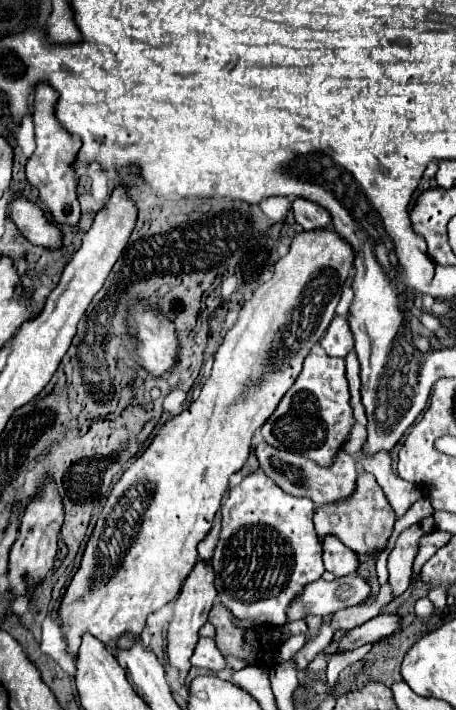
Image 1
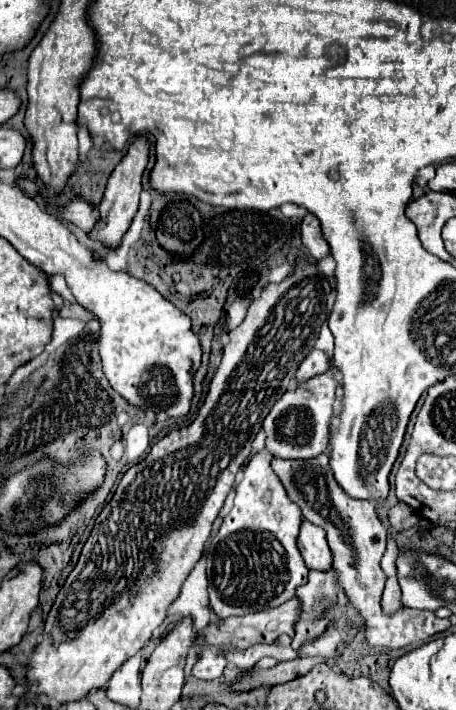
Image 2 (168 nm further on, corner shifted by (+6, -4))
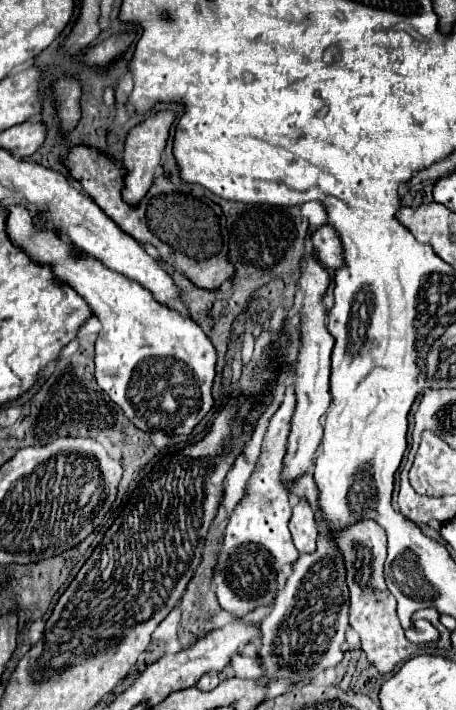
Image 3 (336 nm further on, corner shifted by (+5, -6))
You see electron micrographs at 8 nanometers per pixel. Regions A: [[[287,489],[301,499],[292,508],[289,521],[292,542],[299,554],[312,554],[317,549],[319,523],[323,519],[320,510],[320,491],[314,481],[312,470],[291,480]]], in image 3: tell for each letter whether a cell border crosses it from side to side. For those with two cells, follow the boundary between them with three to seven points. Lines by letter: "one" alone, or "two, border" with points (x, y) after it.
A: two, border (301, 500), (303, 499), (309, 505), (314, 514), (314, 519), (318, 523)

